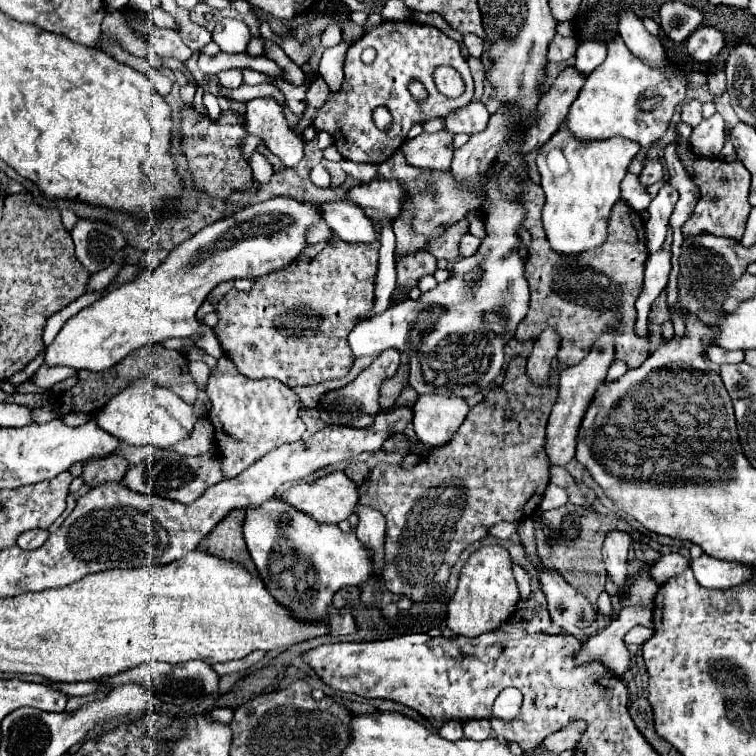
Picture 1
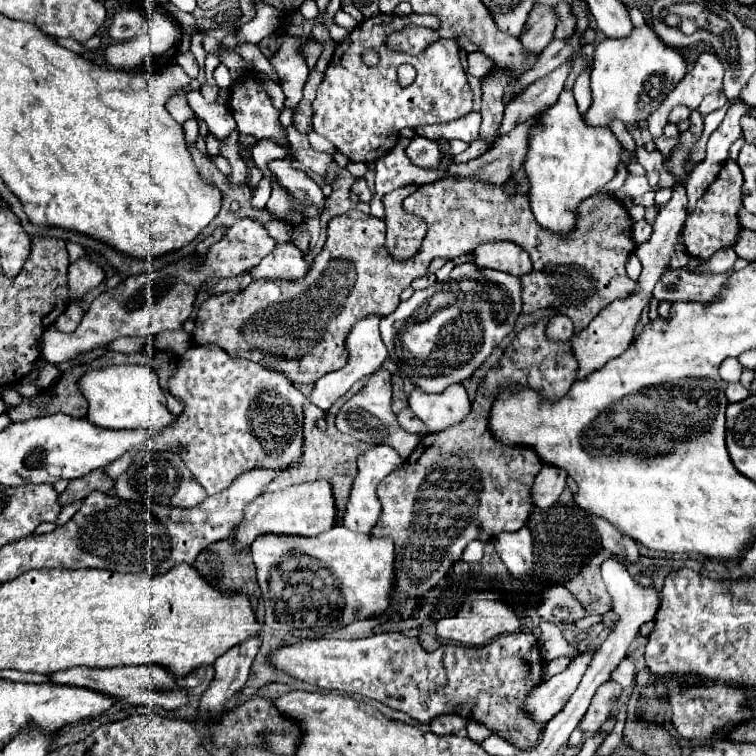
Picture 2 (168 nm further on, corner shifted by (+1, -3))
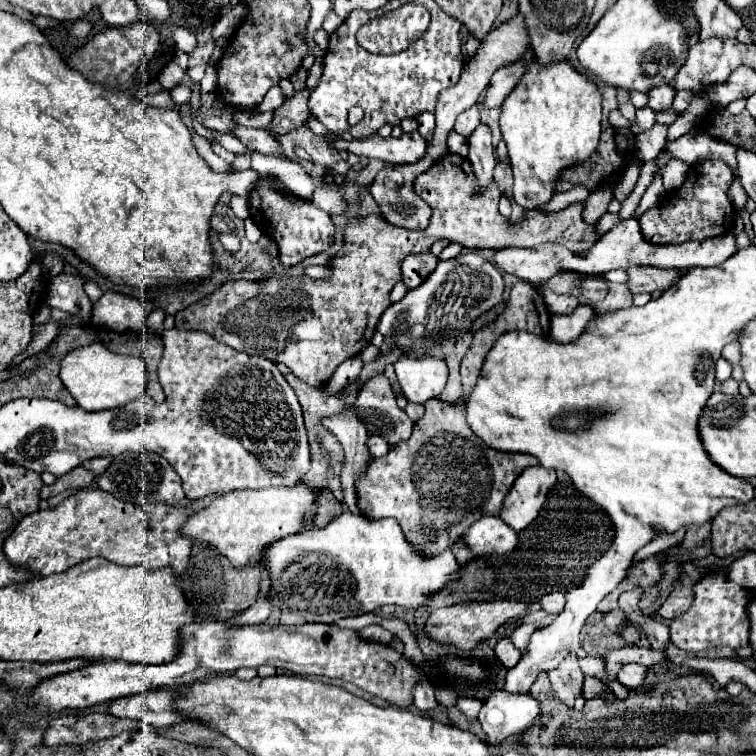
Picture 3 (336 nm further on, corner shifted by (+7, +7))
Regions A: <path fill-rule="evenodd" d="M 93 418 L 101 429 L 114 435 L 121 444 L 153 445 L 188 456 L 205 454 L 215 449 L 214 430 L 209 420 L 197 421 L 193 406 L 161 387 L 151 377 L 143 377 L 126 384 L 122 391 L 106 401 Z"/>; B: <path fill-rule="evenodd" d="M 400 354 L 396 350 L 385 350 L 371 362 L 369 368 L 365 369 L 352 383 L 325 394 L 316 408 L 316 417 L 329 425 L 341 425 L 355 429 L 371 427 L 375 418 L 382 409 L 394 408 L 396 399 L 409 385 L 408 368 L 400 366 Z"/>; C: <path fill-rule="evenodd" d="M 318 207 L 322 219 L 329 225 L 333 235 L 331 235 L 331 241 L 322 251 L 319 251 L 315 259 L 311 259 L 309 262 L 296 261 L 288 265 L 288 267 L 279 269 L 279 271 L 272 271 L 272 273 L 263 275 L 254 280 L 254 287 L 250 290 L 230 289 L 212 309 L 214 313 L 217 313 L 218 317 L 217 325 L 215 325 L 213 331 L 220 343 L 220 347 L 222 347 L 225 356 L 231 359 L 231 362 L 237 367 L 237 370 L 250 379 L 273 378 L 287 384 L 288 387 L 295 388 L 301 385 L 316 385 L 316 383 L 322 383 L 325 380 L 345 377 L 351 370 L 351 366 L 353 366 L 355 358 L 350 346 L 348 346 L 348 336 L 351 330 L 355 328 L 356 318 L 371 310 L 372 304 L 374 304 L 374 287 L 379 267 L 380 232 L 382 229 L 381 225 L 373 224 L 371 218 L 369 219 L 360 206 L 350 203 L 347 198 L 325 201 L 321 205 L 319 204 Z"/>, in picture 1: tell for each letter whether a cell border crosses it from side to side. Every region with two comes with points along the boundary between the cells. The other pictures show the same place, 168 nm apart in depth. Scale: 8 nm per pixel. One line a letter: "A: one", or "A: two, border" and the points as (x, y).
A: two, border (197, 421), (190, 434), (168, 448)
B: two, border (400, 366), (379, 389), (378, 403), (382, 408)
C: two, border (374, 225), (377, 233), (376, 237), (369, 242), (346, 242), (333, 232)

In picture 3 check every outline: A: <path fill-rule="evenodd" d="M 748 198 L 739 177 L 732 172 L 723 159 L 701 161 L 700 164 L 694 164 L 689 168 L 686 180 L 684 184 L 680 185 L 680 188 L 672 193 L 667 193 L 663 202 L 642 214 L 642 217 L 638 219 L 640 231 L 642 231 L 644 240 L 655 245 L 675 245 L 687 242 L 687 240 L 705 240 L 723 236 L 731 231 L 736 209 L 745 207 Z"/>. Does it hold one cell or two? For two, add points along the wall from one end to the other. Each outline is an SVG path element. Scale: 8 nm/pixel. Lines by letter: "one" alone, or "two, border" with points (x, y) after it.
A: two, border (734, 174), (726, 194), (735, 209)

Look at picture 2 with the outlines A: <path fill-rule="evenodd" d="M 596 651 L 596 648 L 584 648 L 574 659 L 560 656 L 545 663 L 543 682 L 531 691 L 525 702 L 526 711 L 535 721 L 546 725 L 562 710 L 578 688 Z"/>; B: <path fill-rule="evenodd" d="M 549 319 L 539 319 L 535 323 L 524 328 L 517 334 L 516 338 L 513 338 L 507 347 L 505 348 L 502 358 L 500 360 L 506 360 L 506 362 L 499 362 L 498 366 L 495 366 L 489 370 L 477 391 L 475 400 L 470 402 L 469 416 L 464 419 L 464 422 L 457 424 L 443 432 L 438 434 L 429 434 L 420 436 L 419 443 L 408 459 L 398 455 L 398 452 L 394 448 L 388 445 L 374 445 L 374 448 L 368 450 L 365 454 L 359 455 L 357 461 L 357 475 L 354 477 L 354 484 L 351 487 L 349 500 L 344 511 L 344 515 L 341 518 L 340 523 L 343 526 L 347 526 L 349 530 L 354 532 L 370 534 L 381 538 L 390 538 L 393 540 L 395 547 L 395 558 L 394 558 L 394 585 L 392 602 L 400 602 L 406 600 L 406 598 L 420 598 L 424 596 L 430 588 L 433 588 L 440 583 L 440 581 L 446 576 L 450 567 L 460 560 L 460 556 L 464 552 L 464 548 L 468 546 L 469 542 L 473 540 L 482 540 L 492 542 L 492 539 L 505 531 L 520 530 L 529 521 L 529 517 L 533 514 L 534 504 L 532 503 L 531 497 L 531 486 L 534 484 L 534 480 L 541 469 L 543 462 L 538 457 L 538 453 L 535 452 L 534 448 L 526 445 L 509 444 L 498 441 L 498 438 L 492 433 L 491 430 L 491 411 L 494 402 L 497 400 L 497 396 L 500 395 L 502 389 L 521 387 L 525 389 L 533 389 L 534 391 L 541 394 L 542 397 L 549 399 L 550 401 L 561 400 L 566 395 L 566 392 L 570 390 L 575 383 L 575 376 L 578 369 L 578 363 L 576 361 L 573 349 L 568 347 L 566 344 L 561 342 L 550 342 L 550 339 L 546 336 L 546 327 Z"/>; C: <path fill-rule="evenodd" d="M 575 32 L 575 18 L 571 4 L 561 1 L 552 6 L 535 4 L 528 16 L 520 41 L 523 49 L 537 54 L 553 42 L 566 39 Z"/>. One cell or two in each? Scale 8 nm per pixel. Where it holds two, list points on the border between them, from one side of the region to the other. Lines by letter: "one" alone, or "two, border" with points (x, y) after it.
A: two, border (571, 659), (564, 669), (543, 681)
B: two, border (405, 459), (376, 486), (376, 497), (381, 512), (371, 532)
C: two, border (555, 5), (557, 14), (553, 34), (555, 38)

